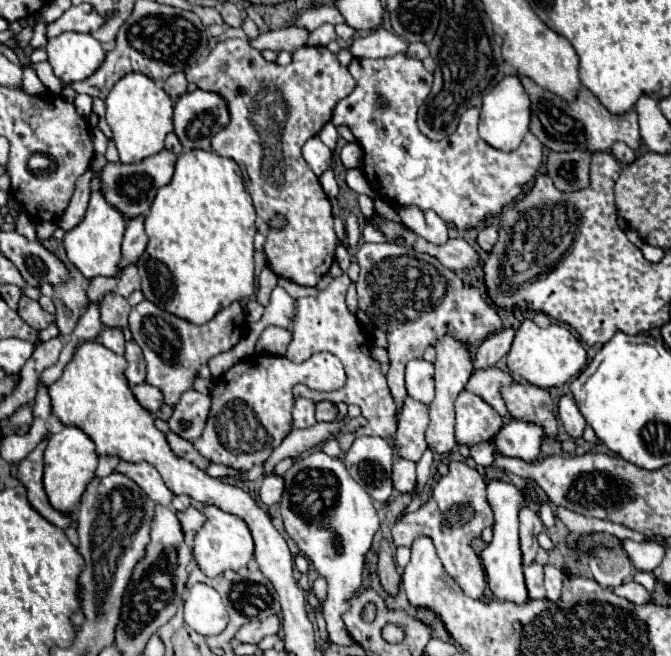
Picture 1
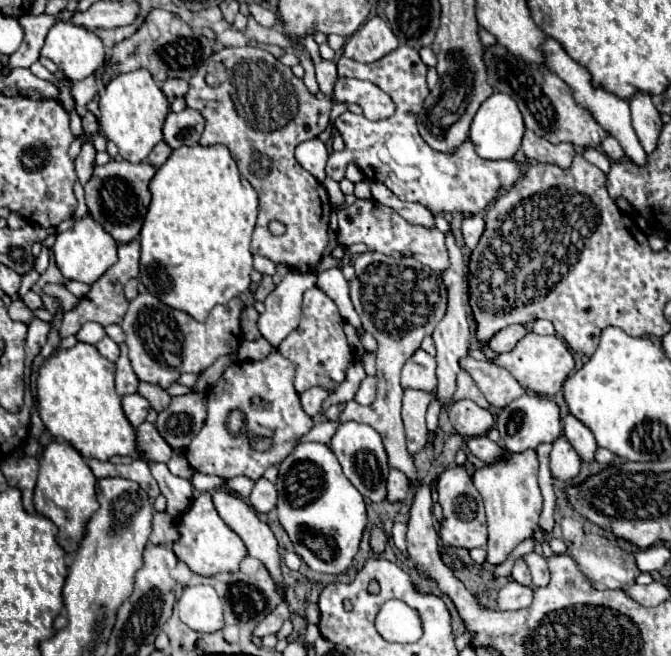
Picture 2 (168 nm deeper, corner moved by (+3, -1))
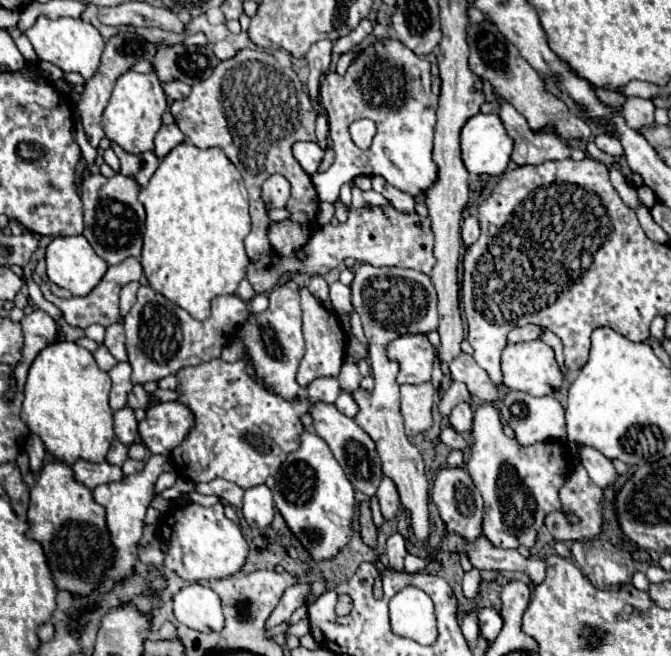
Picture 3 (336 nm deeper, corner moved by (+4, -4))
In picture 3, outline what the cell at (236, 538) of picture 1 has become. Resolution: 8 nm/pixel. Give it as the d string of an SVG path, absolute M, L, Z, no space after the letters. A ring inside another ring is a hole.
M187 504L173 508L161 522L161 540L165 544L165 566L185 580L213 580L239 572L247 558L247 542L241 528L225 518L223 504L211 508Z

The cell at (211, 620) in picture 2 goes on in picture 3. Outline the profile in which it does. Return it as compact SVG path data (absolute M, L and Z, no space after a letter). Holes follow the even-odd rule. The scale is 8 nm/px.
M201 584L185 586L173 596L175 618L199 632L221 632L223 612L219 596Z

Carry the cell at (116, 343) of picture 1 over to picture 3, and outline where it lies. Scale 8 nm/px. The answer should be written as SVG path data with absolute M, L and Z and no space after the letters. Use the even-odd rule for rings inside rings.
M99 346L99 350L97 350L93 356L95 356L95 360L97 360L99 368L101 368L101 370L105 370L105 372L109 372L109 370L117 364L117 360L115 360L115 358L113 358L113 354L107 350L107 346Z

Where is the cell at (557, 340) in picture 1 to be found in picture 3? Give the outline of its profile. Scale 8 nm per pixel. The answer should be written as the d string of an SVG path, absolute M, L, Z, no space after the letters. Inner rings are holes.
M531 340L521 344L509 344L503 350L501 358L501 370L503 370L503 384L509 390L527 392L531 396L545 396L555 394L563 384L563 372L555 360L555 352L551 346L547 346L543 340Z

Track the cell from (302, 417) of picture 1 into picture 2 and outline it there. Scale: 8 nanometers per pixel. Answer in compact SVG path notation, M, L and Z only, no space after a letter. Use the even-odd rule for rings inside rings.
M308 389L308 391L304 391L300 397L302 397L302 407L304 407L304 411L310 415L310 417L314 417L318 411L320 411L320 405L322 405L322 401L330 395L332 391L330 389Z

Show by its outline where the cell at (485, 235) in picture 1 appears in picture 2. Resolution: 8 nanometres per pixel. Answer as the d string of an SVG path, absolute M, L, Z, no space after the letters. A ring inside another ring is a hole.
M470 215L462 221L462 235L464 235L466 247L474 249L482 233L484 233L484 219L480 215Z

